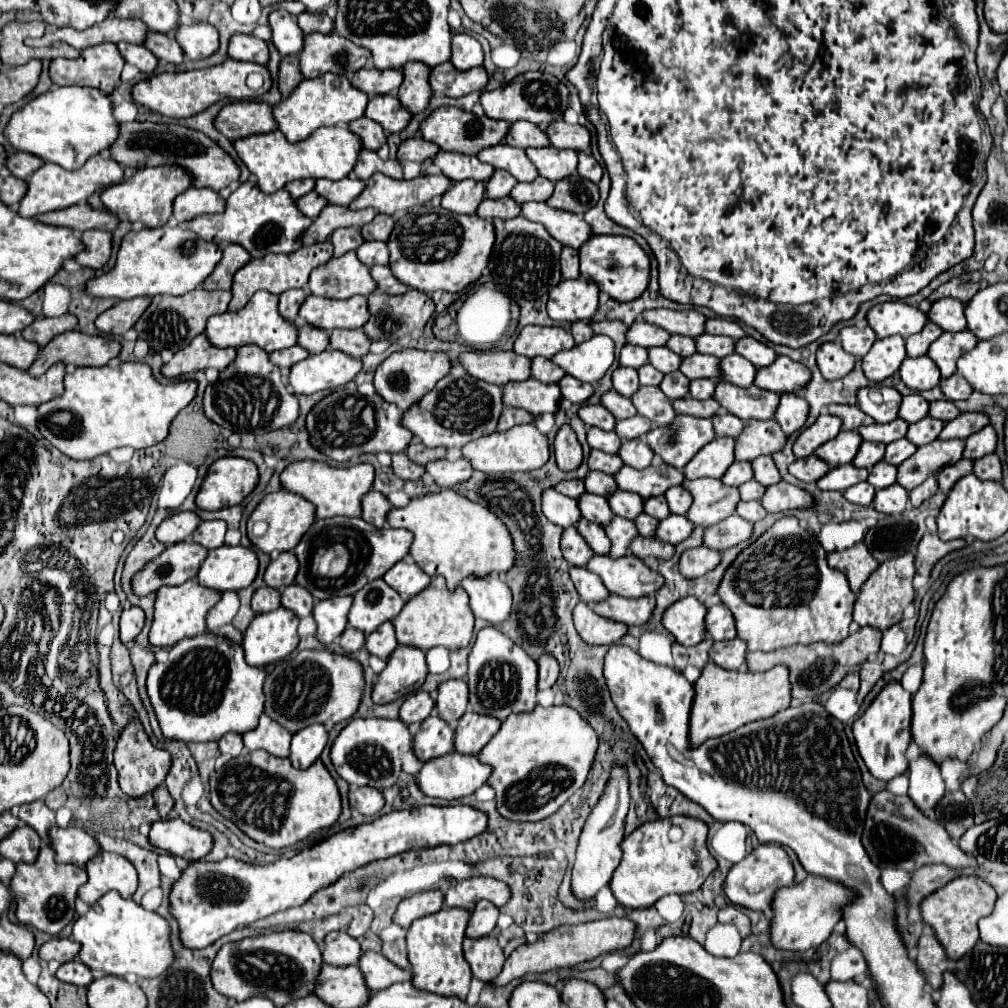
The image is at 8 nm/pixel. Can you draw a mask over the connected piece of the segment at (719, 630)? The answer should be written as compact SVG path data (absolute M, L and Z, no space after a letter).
M714 604L706 614L706 634L714 642L732 640L736 636L732 612L728 612L728 608L724 608L722 604Z

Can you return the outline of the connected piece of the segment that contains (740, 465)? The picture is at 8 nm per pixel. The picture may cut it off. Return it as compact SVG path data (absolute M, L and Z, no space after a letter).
M734 462L728 470L726 470L726 474L722 476L722 482L724 484L728 484L728 486L740 486L742 482L746 482L746 480L750 480L752 478L752 466L748 464L748 462Z

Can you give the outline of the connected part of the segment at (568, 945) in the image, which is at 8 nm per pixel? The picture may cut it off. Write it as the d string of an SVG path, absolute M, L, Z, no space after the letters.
M608 916L608 918L600 918L600 920L576 924L576 926L558 926L554 930L538 936L536 942L526 942L526 944L518 946L506 958L504 970L500 972L500 976L494 978L490 984L500 988L500 986L506 986L508 982L512 982L514 978L522 978L526 974L542 974L542 972L550 972L550 970L572 968L572 966L592 960L600 954L626 948L626 946L630 946L630 942L634 938L634 928L636 926L632 920L616 918L616 916Z

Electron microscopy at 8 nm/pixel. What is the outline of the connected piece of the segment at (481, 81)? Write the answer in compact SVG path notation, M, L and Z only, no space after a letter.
M444 62L430 70L430 86L434 92L442 92L452 98L466 96L474 90L482 90L488 82L488 74L482 66L472 70L456 70L450 62Z

